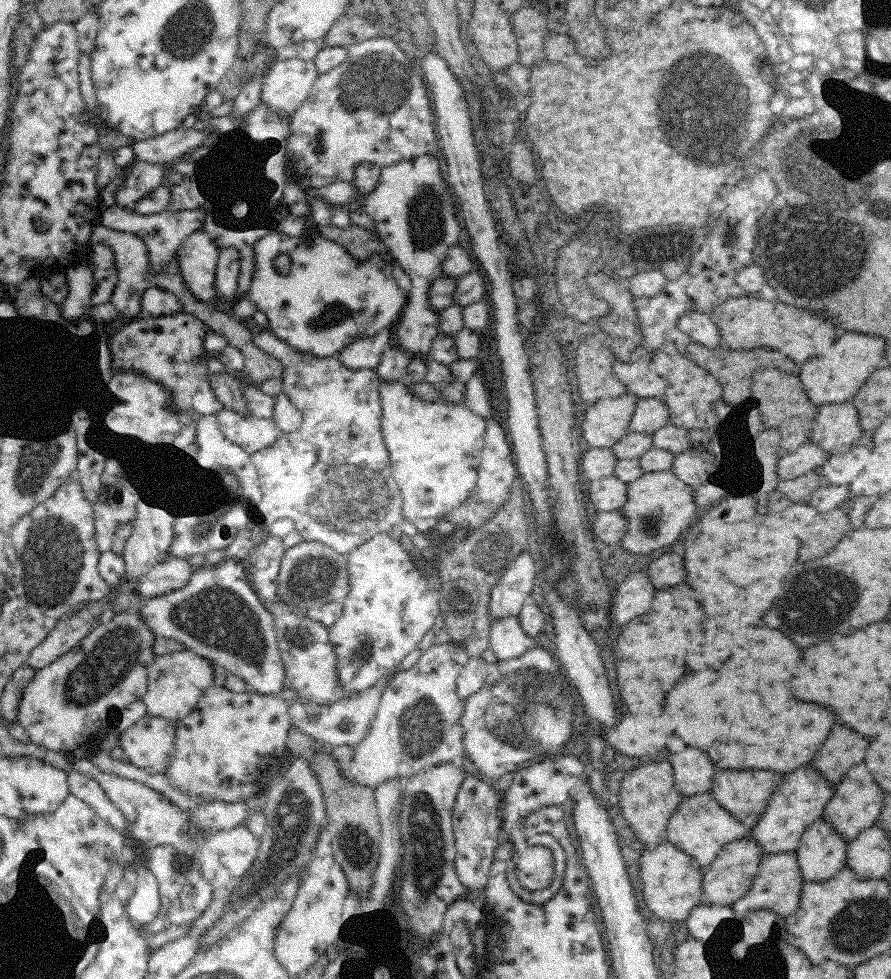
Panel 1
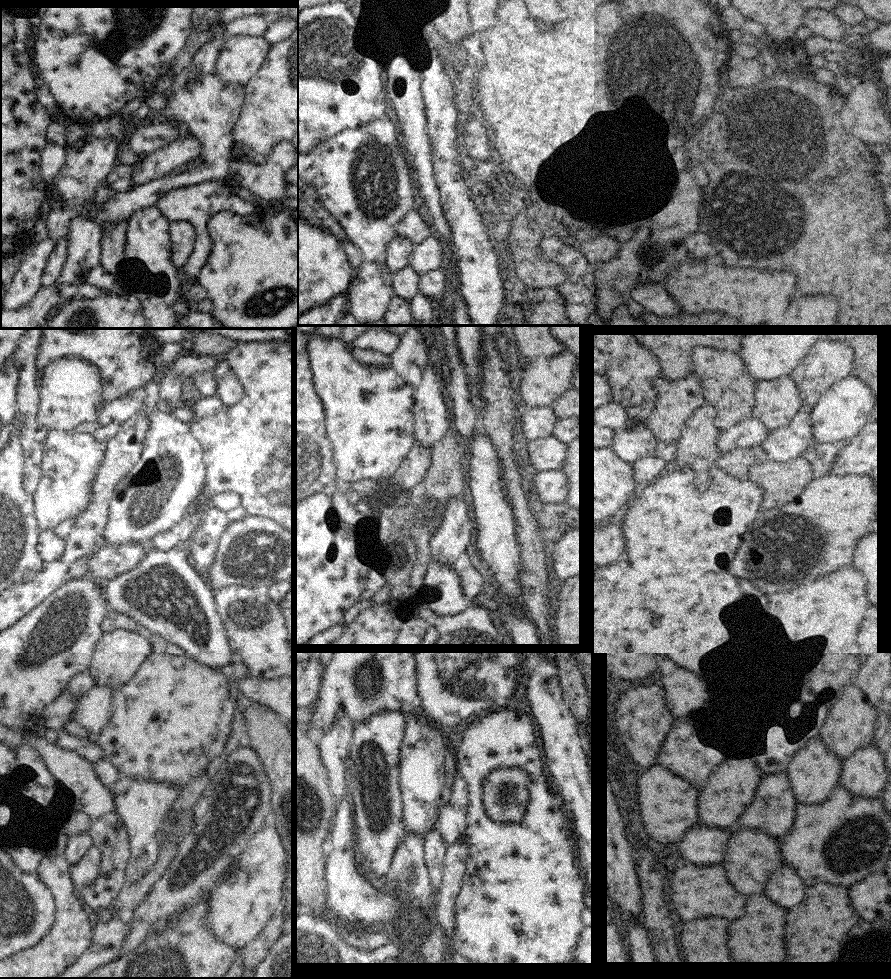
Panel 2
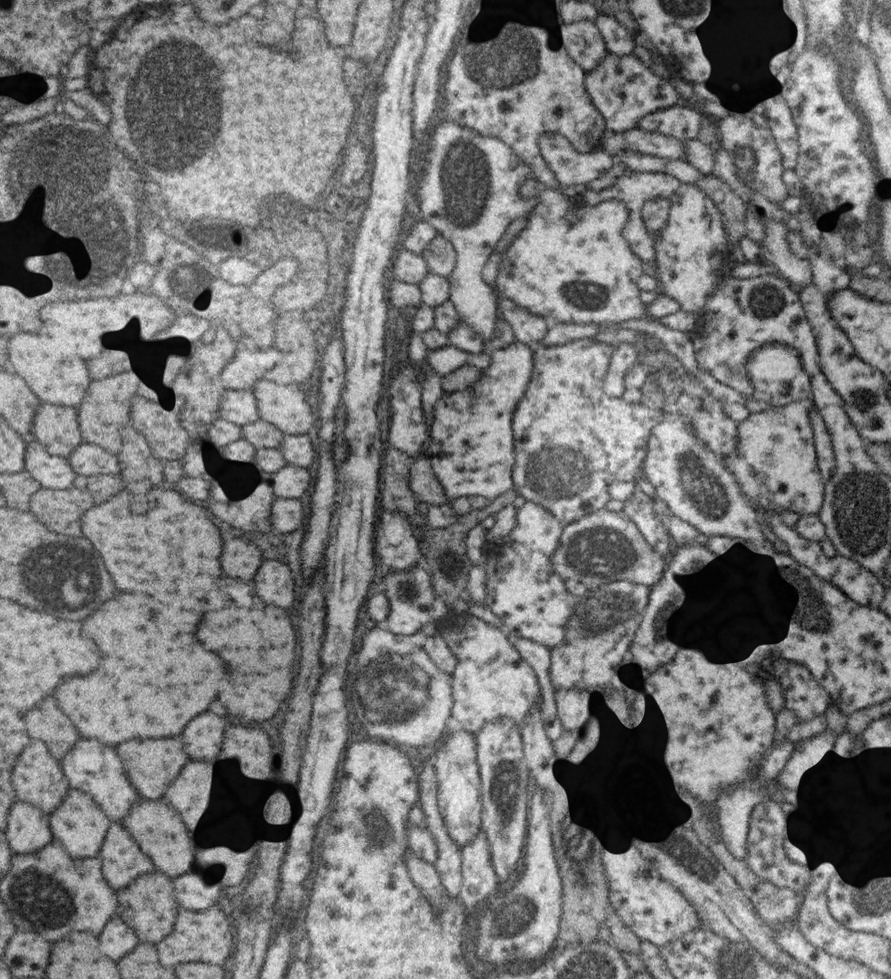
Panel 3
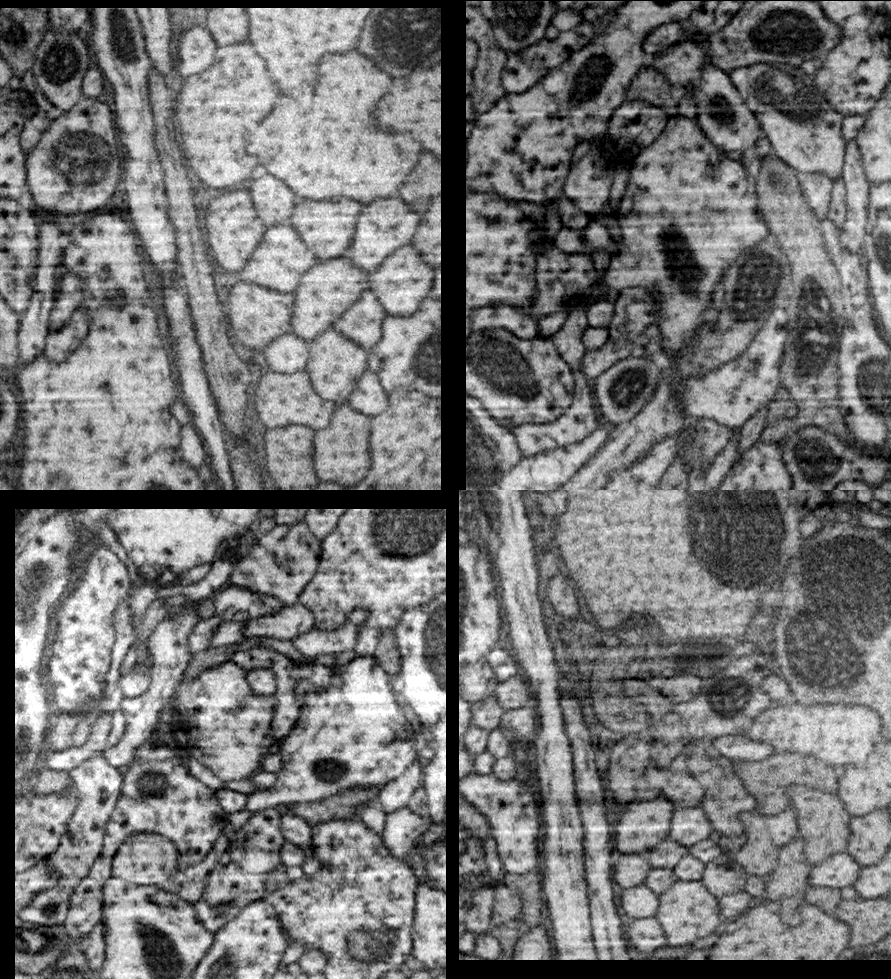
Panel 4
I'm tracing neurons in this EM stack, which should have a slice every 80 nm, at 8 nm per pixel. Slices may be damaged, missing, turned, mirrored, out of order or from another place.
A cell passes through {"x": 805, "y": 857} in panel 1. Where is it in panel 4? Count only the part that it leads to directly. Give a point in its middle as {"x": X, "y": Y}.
{"x": 399, "y": 283}

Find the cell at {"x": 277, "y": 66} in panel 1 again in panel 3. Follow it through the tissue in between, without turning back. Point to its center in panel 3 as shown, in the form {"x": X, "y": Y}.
{"x": 582, "y": 38}

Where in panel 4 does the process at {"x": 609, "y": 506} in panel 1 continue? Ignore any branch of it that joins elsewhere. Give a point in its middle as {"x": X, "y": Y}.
{"x": 640, "y": 903}

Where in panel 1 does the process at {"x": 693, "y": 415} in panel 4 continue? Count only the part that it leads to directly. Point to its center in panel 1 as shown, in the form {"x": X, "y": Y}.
{"x": 312, "y": 925}

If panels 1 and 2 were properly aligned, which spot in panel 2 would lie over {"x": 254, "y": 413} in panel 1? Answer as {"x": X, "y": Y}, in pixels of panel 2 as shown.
{"x": 195, "y": 389}

